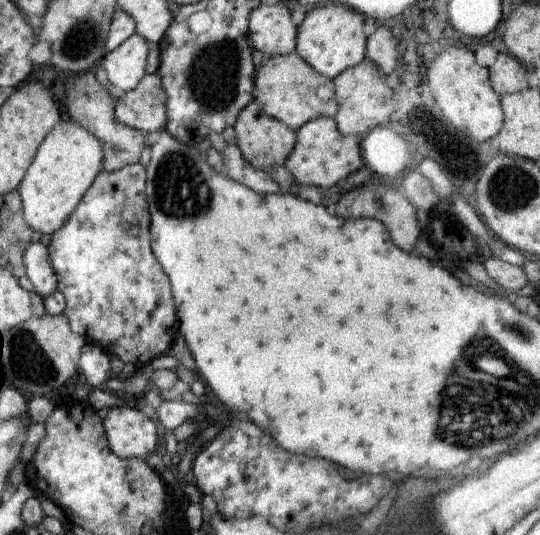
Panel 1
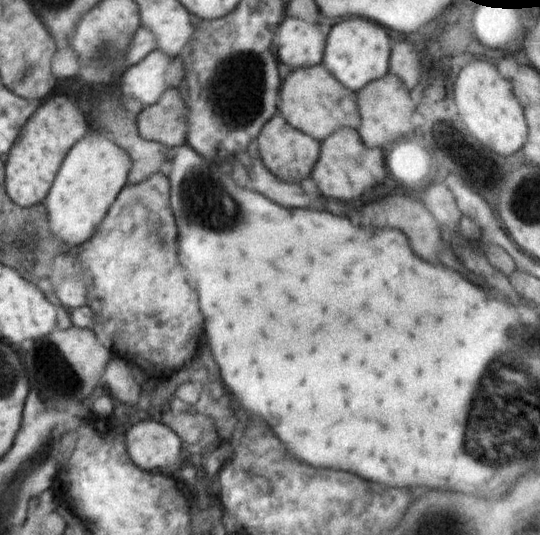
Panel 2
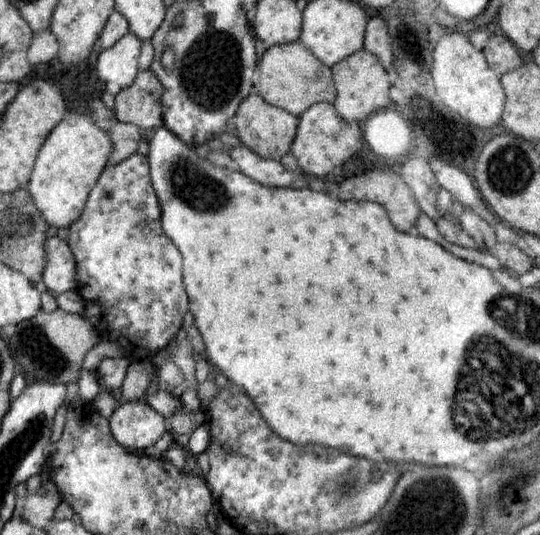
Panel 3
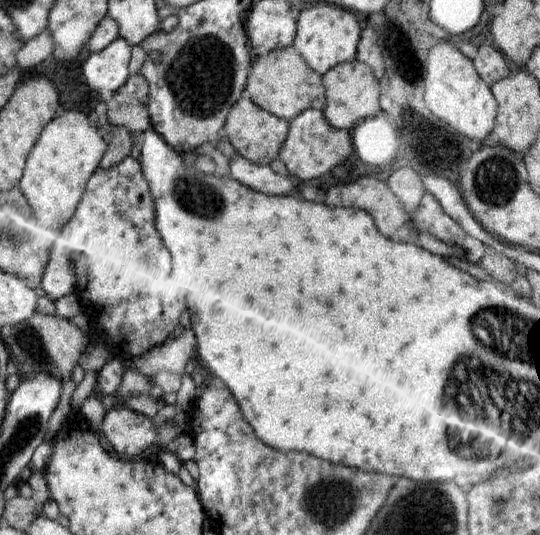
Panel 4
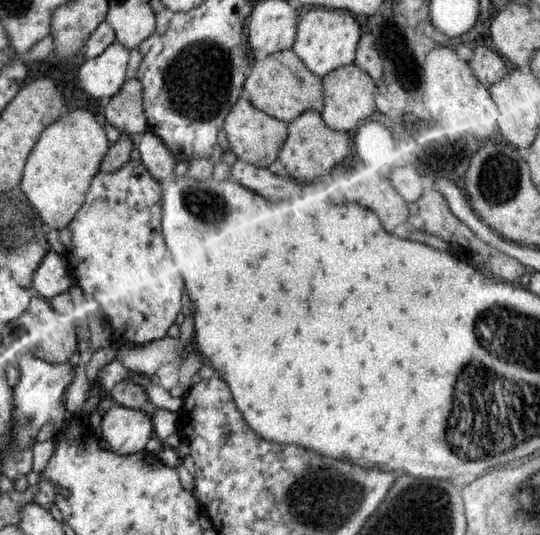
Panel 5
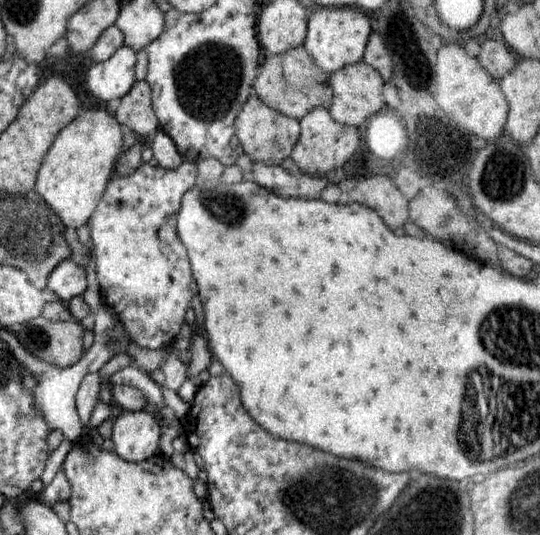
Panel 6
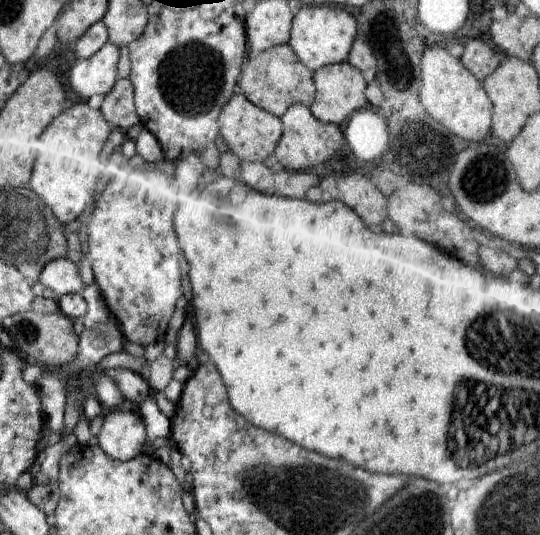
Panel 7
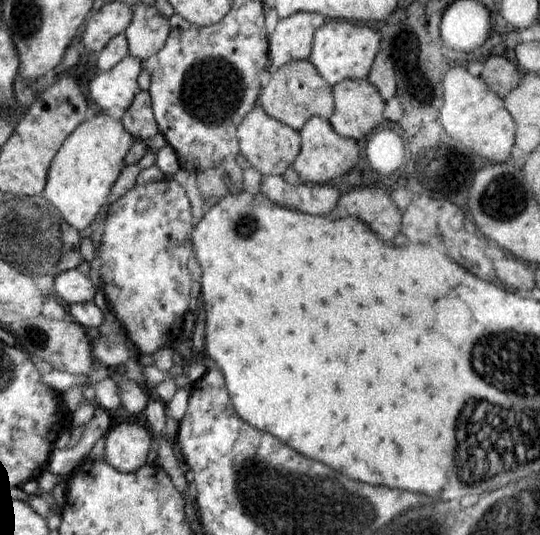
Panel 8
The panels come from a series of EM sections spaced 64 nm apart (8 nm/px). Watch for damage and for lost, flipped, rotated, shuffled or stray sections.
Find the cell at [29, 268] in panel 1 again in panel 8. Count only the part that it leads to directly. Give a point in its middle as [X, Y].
[74, 288]

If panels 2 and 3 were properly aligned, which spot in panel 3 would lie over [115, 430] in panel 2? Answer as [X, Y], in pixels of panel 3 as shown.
[101, 413]

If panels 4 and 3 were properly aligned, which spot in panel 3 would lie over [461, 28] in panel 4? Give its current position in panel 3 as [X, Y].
[466, 17]

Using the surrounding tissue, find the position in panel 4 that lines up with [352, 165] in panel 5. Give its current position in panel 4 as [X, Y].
[351, 160]

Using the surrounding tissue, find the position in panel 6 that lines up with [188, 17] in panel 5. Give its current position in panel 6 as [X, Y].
[199, 17]

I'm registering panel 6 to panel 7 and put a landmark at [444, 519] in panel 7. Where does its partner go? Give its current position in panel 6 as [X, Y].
[457, 516]

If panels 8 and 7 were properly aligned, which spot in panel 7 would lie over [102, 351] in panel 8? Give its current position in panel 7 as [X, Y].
[92, 342]

